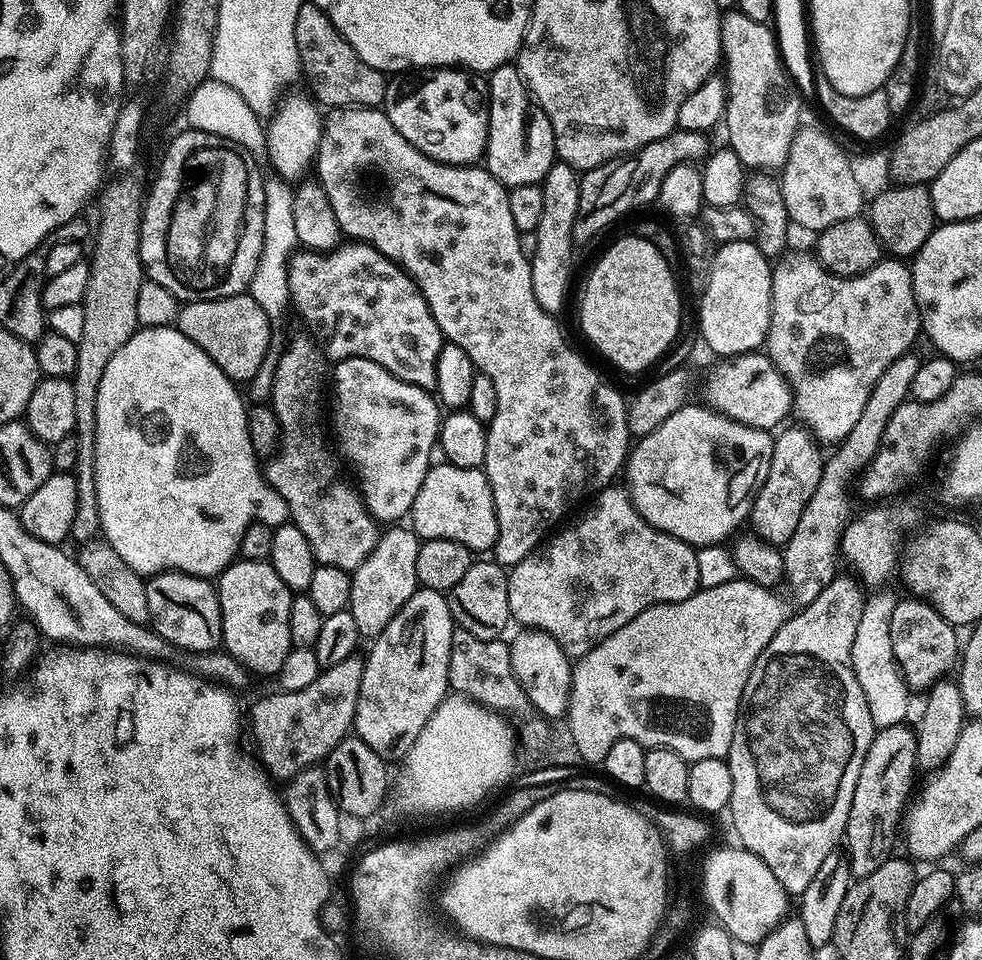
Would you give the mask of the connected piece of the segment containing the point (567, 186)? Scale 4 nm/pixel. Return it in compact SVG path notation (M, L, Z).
M563 162L550 166L546 178L542 182L542 218L536 227L536 245L530 258L530 282L534 286L534 298L538 298L538 306L553 314L560 314L564 303L568 300L568 283L572 280L572 226L578 214L578 198L580 197L580 176L577 169Z

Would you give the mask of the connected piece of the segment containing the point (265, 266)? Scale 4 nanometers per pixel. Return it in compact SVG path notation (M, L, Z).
M282 182L265 183L264 185L264 213L262 214L262 254L258 258L258 270L254 270L254 278L250 282L248 292L266 310L270 318L277 318L288 308L288 264L298 251L294 231L294 202L293 191Z

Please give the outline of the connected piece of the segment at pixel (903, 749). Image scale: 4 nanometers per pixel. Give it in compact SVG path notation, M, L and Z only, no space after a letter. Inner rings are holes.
M907 723L895 724L889 728L881 728L870 742L870 750L866 750L866 758L862 762L862 770L858 770L858 783L854 786L854 798L850 802L850 814L846 818L846 830L843 843L848 844L847 866L853 877L874 874L884 860L889 859L888 847L892 844L892 831L901 825L902 815L909 803L908 790L912 786L912 778L918 773L916 763L916 733Z

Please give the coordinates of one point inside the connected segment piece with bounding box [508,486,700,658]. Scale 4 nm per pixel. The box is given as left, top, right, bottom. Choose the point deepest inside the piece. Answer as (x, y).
(591, 578)

